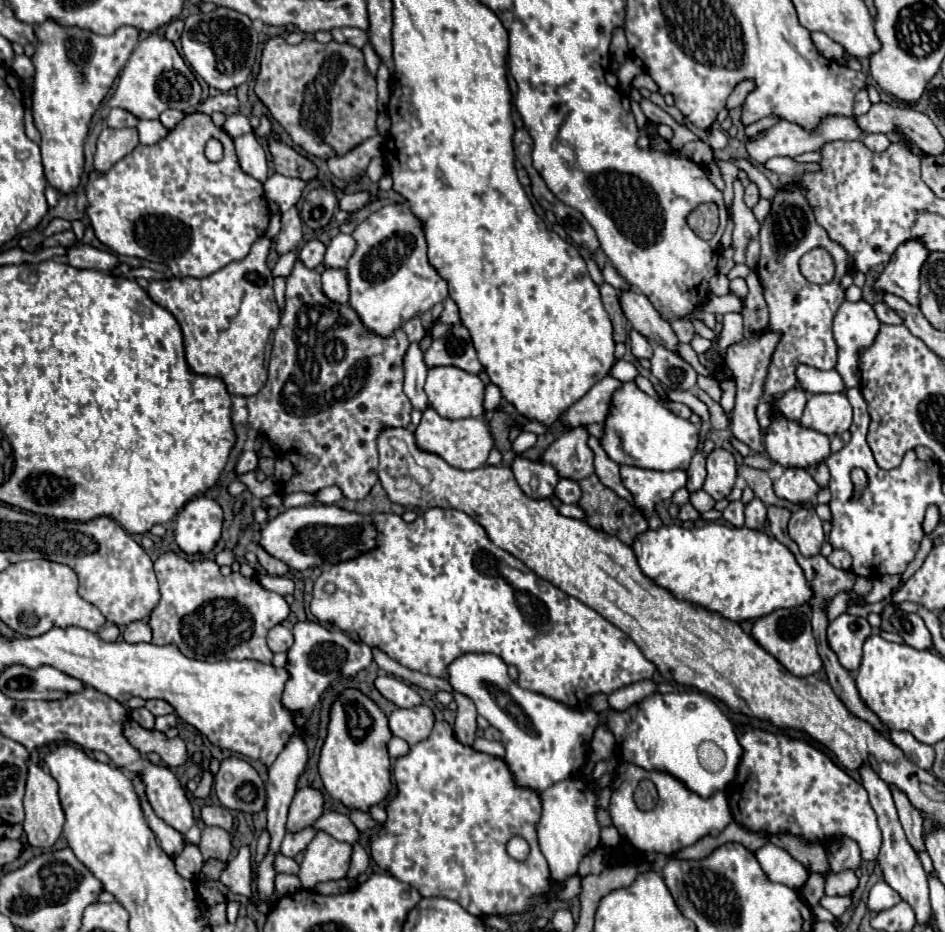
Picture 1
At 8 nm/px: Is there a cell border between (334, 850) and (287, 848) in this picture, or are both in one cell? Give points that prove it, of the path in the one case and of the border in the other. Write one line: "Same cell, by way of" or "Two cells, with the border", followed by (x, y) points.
Two cells, with the border (299, 857), (301, 852), (304, 852), (304, 849), (307, 849), (307, 846), (312, 842), (314, 831)

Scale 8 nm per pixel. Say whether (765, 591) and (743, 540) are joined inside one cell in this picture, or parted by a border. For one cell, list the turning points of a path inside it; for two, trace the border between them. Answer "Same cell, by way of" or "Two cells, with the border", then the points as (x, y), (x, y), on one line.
Same cell, by way of (744, 571)

